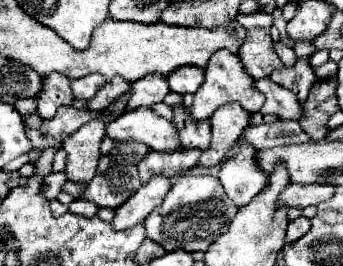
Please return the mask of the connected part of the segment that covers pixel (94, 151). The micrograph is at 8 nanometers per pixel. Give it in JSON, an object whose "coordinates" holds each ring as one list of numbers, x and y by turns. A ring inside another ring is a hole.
{"coordinates":[[94,118,86,122,80,130,64,140,64,150,68,154,66,174,74,182,90,182,100,160,100,142,104,138,108,120]]}

